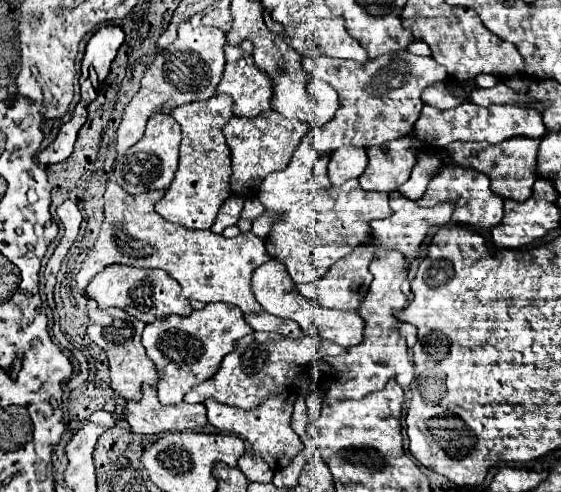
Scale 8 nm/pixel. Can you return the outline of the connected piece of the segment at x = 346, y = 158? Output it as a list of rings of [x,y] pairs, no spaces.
[[[343,145],[329,157],[327,175],[333,185],[345,183],[347,179],[357,179],[367,167],[367,153],[363,147]]]

